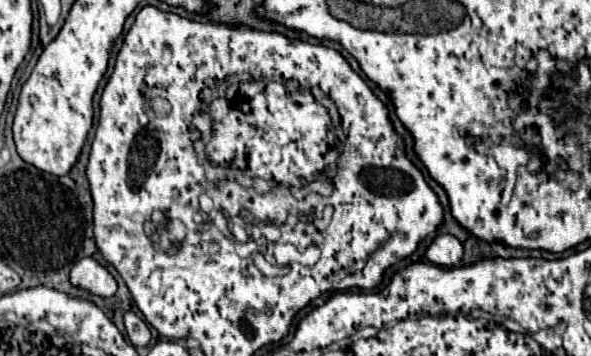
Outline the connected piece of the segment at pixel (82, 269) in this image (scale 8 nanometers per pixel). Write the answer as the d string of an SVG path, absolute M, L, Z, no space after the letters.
M81 258L71 270L71 282L97 296L115 296L117 280L95 258Z

